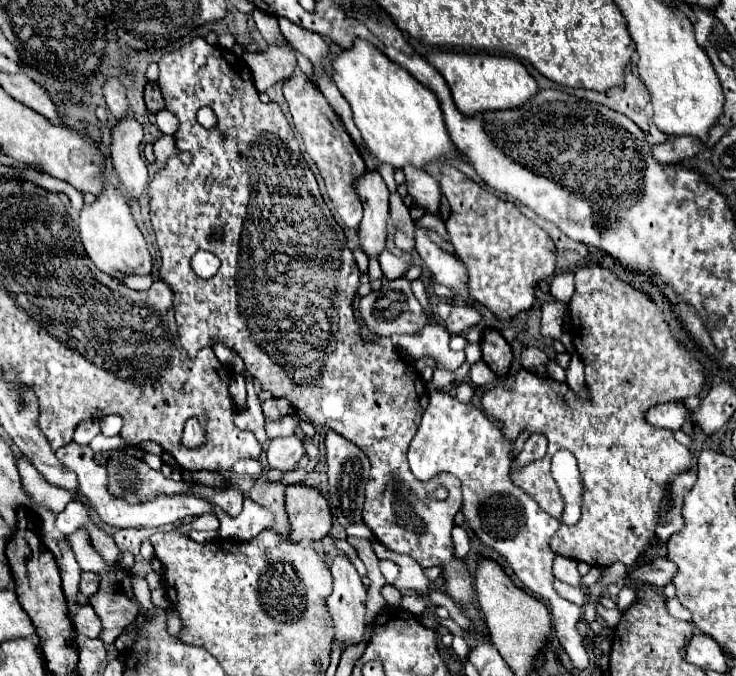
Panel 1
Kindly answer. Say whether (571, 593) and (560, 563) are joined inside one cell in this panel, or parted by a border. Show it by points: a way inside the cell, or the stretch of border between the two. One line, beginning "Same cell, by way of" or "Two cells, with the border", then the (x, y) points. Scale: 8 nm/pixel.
Two cells, with the border (555, 579), (560, 580), (560, 582), (569, 585), (574, 585), (583, 589)

